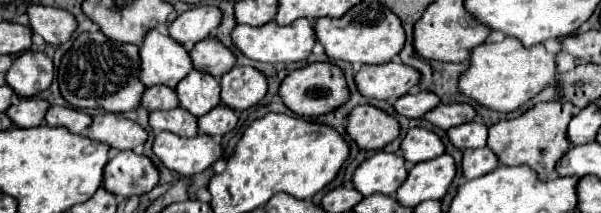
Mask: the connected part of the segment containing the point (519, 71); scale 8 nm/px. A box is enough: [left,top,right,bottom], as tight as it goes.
[458,38,556,112]

